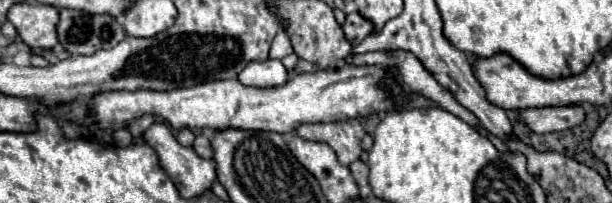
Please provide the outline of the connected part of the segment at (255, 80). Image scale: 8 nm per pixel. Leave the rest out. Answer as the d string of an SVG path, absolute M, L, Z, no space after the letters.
M264 60L264 62L250 62L240 74L238 80L246 86L258 88L274 88L288 82L288 70L280 60Z

